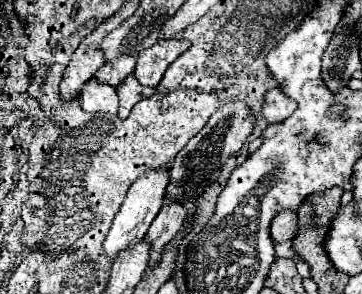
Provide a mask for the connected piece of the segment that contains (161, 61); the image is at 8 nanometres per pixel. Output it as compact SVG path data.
M172 39L172 41L158 41L154 47L144 49L138 55L138 65L136 65L136 79L140 85L146 87L158 87L166 69L184 53L190 49L190 41L182 39Z

